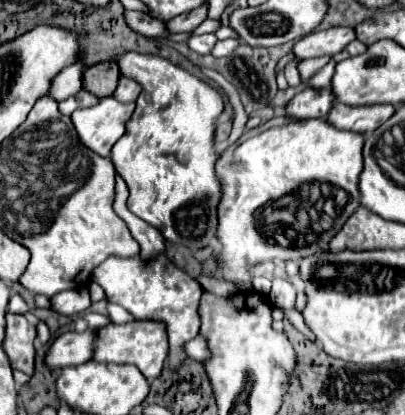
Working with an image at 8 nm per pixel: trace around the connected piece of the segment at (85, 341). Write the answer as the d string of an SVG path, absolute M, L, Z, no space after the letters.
M97 330L65 332L53 342L45 360L55 370L89 362L93 358L95 340L97 340Z

